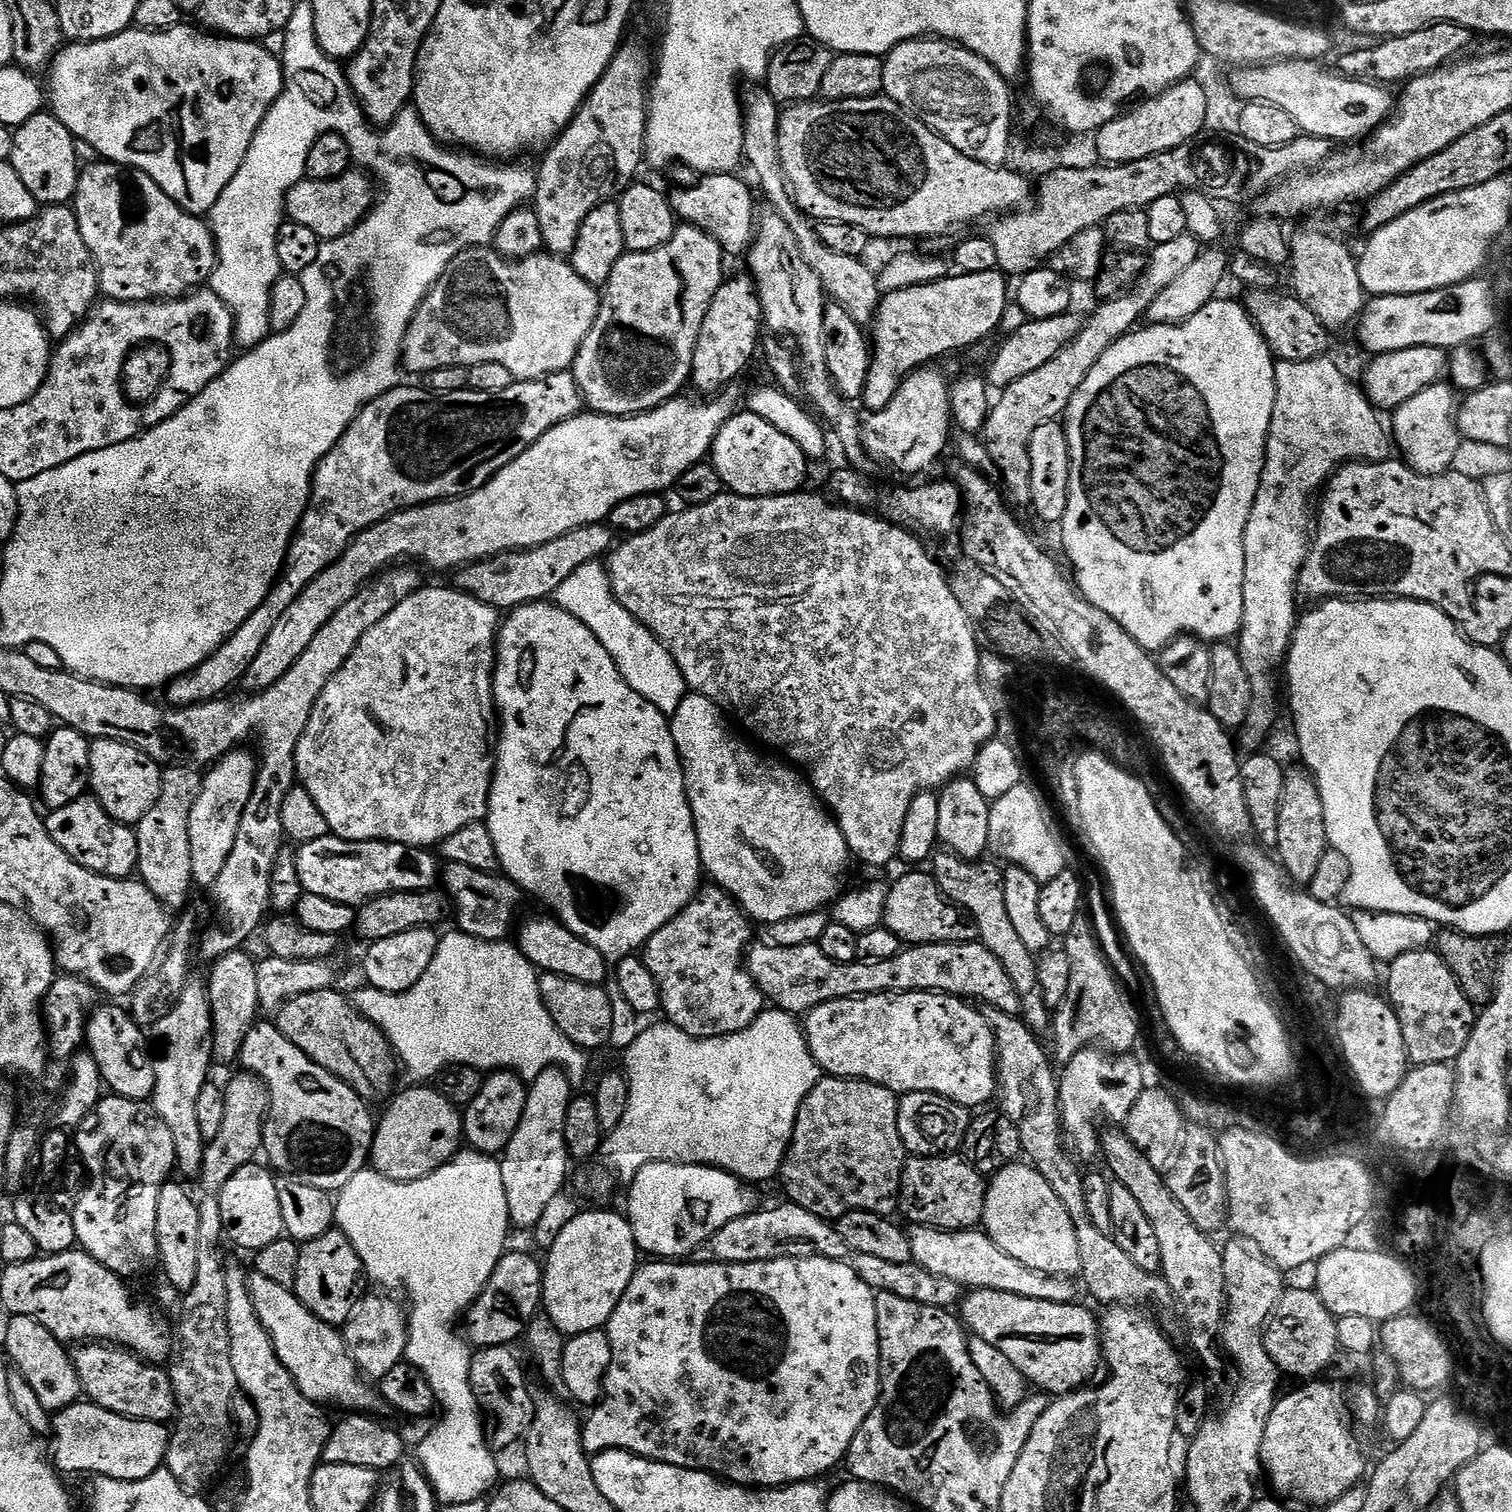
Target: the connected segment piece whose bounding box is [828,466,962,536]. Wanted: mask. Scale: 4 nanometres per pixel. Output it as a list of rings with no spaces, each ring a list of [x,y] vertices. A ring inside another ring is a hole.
[[[843,466],[828,480],[831,499],[849,508],[861,510],[875,509],[880,500],[879,515],[883,519],[891,520],[893,524],[917,533],[933,532],[936,536],[948,536],[957,531],[962,524],[962,500],[957,489],[948,484],[920,484],[917,488],[892,488],[889,492],[880,492],[868,481],[865,473],[857,472],[851,467]]]

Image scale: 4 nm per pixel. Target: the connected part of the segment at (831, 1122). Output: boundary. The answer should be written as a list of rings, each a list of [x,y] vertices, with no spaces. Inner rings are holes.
[[[825,1075],[806,1094],[794,1122],[792,1140],[780,1167],[779,1179],[784,1180],[784,1192],[791,1203],[833,1222],[851,1212],[873,1212],[891,1217],[900,1207],[900,1183],[904,1173],[906,1153],[898,1134],[897,1093],[869,1080],[847,1080],[845,1076]]]

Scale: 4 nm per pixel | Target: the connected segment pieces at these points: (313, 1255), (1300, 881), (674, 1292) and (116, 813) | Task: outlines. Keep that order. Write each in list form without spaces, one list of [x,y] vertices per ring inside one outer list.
[[[333,1230],[322,1234],[322,1238],[300,1244],[298,1278],[294,1291],[302,1306],[306,1306],[306,1310],[310,1310],[310,1314],[322,1322],[333,1326],[344,1325],[365,1291],[364,1284],[366,1277],[358,1250],[354,1250],[350,1238],[346,1238],[344,1232]]]
[[[1289,767],[1282,782],[1282,806],[1278,806],[1278,842],[1274,849],[1287,879],[1293,885],[1307,886],[1314,878],[1314,873],[1318,871],[1318,862],[1322,862],[1322,854],[1326,854],[1329,847],[1326,818],[1318,786],[1307,768]]]
[[[807,1256],[806,1258],[778,1258],[777,1260],[767,1260],[766,1262],[750,1262],[749,1264],[693,1264],[691,1262],[648,1262],[641,1263],[636,1272],[632,1275],[630,1286],[626,1294],[614,1306],[614,1314],[610,1314],[606,1331],[610,1350],[612,1351],[612,1361],[608,1367],[608,1373],[604,1379],[604,1394],[598,1403],[591,1409],[592,1412],[582,1424],[584,1434],[584,1450],[589,1454],[597,1452],[632,1452],[636,1456],[641,1456],[647,1460],[657,1460],[660,1464],[669,1464],[679,1468],[689,1468],[695,1472],[711,1472],[713,1476],[730,1484],[739,1484],[746,1488],[783,1488],[786,1484],[800,1484],[803,1480],[814,1480],[824,1478],[831,1468],[836,1468],[845,1463],[850,1442],[854,1442],[854,1434],[870,1418],[874,1406],[880,1397],[880,1339],[878,1338],[878,1318],[876,1317],[876,1293],[862,1278],[854,1271],[850,1270],[848,1264],[841,1260],[831,1260],[821,1256]]]
[[[92,740],[90,743],[90,792],[97,802],[118,822],[129,826],[139,824],[158,802],[162,790],[161,765],[132,744],[117,740]]]

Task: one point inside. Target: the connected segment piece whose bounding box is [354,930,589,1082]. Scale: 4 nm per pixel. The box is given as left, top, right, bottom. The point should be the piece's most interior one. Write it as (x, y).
(479, 1004)

